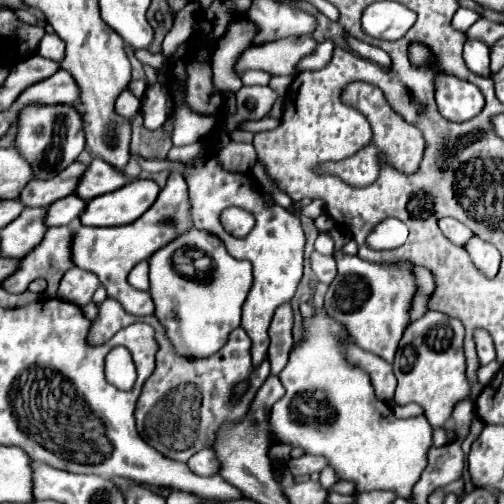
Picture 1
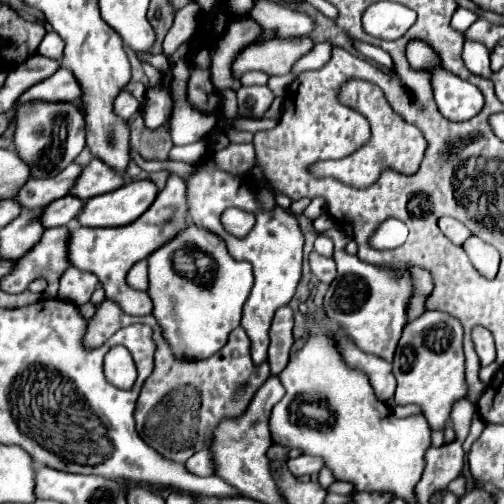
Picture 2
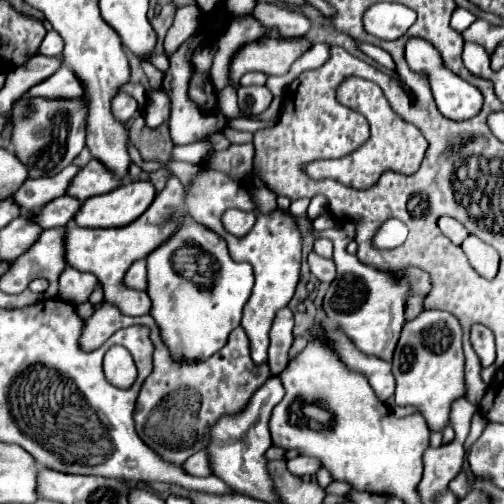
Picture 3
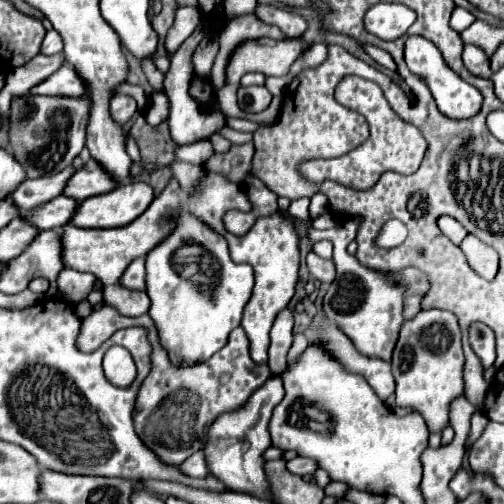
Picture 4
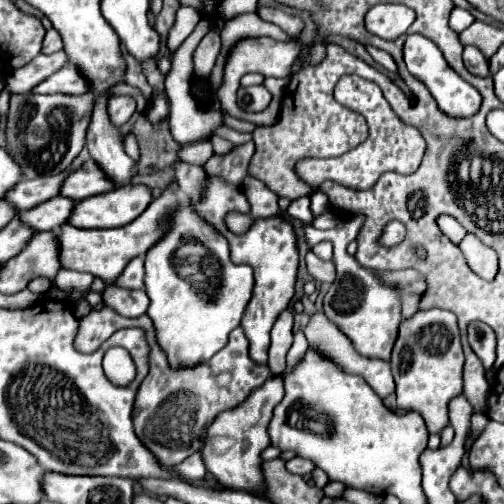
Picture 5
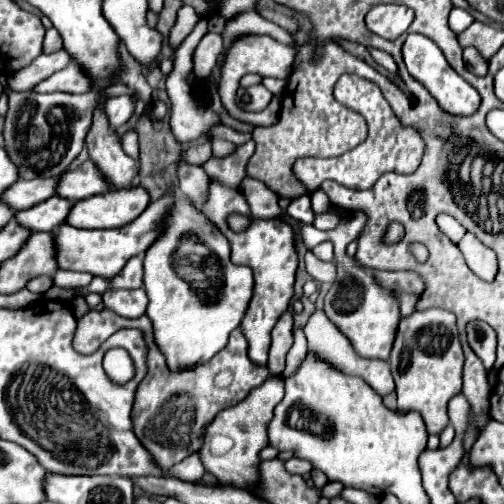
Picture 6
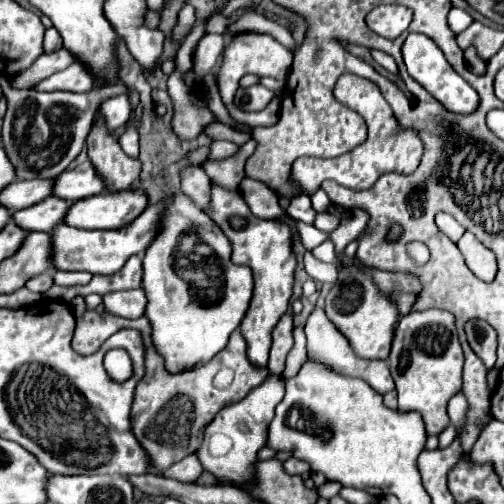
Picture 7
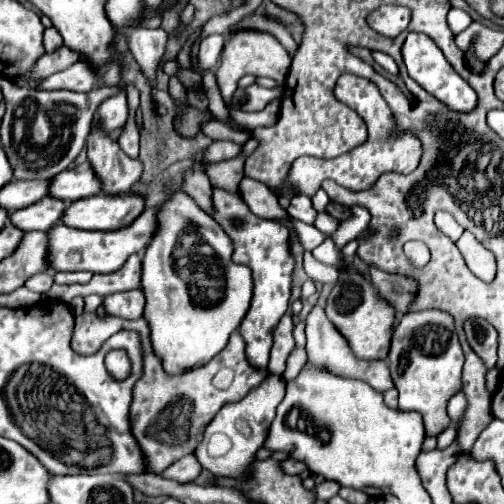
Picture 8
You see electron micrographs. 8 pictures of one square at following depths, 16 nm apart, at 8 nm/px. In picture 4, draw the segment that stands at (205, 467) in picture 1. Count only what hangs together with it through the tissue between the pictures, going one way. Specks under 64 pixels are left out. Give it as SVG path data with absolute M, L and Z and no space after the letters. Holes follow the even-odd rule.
M202 450L194 452L190 458L186 458L182 464L178 464L178 470L188 478L204 478L208 474L208 468L204 464Z

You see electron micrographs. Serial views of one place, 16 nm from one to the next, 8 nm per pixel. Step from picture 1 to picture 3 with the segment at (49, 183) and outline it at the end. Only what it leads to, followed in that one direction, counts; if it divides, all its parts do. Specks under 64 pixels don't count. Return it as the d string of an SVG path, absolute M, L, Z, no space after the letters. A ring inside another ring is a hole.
M68 166L56 176L26 180L10 198L16 200L16 204L20 204L20 210L24 210L24 212L36 210L36 208L44 206L46 202L50 202L58 196L64 196L68 182L72 180L72 176L76 172L78 172L76 166Z

